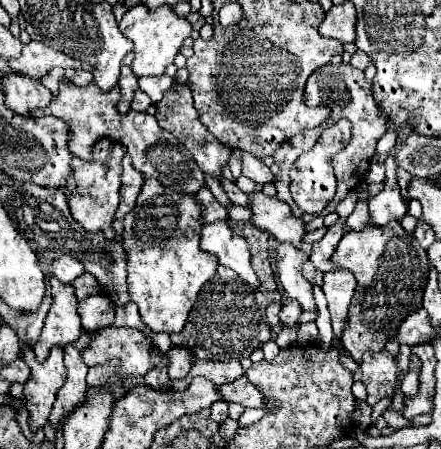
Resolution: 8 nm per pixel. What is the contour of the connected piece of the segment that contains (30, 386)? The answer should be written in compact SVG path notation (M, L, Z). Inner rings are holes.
M53 346L45 362L37 362L33 350L21 350L21 358L31 368L31 376L23 384L23 394L29 410L31 430L37 430L43 428L43 424L47 422L55 404L57 390L63 386L67 378L67 370L63 364L63 348Z

